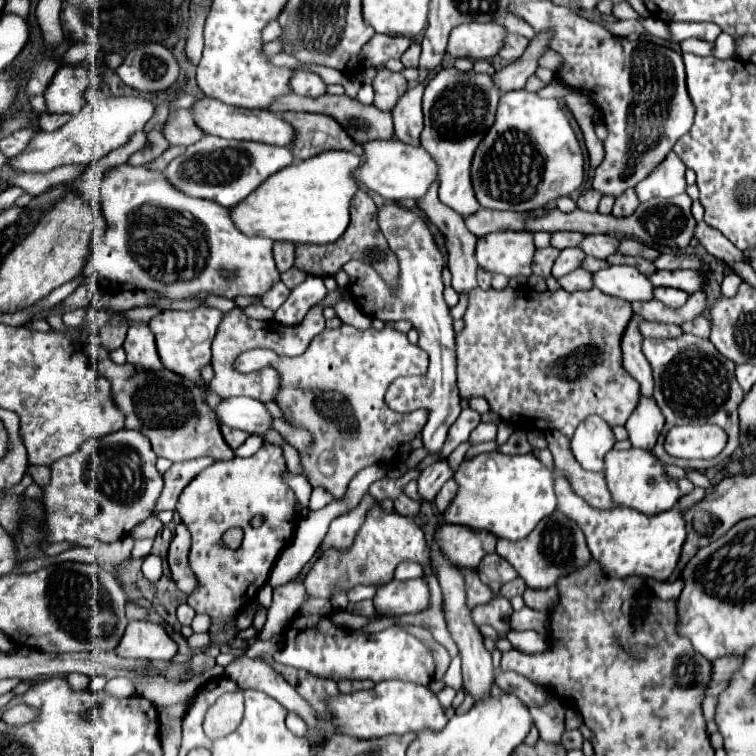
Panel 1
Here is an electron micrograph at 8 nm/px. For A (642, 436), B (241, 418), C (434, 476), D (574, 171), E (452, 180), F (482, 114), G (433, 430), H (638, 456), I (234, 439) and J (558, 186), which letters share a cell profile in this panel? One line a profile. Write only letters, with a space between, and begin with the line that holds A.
A
B
C
D J
E F
G
H
I

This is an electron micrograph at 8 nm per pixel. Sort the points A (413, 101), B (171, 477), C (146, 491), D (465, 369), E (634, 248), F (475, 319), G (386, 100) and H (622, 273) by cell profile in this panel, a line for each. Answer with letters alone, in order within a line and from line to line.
A
B
C
D F
E
G
H

